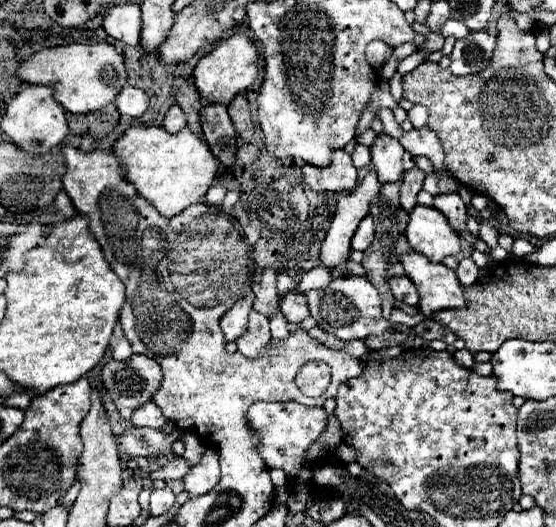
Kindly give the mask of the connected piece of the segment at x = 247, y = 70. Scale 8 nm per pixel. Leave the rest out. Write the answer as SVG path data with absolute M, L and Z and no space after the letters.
M235 33L223 41L217 43L217 47L199 59L193 77L195 77L195 85L197 91L201 93L201 97L209 103L217 101L217 103L229 103L237 93L247 91L253 81L259 75L259 51L253 45L251 39L247 39L243 33Z

